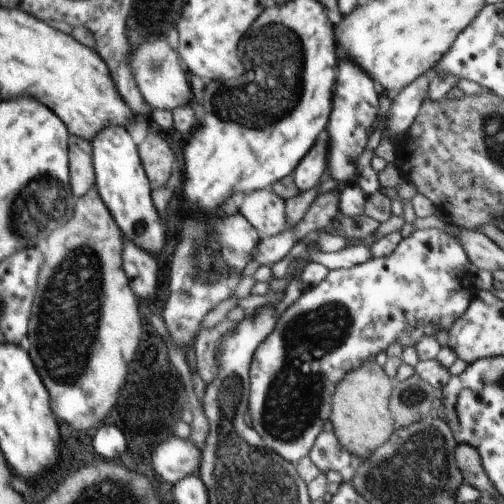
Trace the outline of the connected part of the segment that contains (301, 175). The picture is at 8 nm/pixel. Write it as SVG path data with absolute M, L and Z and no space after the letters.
M325 133L320 136L308 154L302 158L293 170L292 176L300 191L314 188L328 173L328 140Z

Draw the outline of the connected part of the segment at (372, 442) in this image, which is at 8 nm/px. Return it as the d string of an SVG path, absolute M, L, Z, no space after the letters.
M362 362L360 368L348 372L348 376L336 386L329 418L333 433L350 454L361 460L372 456L372 452L394 434L394 418L389 409L393 387L394 383L384 369L375 362Z

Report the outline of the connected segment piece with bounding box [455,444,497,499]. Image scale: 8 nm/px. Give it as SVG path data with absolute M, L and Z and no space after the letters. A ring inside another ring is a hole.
M457 444L455 450L455 461L460 469L460 474L465 482L479 490L481 494L490 494L496 498L496 490L488 475L483 469L478 451L469 444Z

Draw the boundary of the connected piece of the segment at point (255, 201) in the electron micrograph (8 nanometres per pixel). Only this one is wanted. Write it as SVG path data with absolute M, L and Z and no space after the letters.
M266 189L247 193L239 213L262 233L264 238L278 236L288 227L283 198Z

